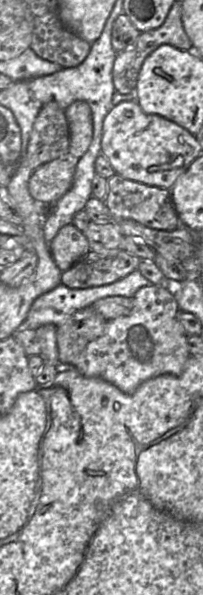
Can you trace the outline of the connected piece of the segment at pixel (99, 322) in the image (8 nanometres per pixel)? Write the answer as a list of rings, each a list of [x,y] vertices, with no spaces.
[[[92,307],[75,312],[67,321],[57,327],[56,342],[59,367],[74,366],[76,358],[84,351],[88,343],[102,336],[107,320]]]

